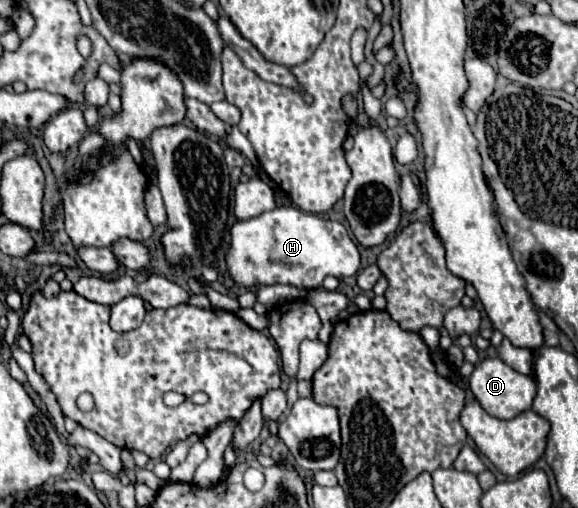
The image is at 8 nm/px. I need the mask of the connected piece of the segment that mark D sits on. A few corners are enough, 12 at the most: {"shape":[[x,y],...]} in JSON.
{"shape":[[499,358],[469,378],[483,410],[511,420],[533,406],[535,380]]}

